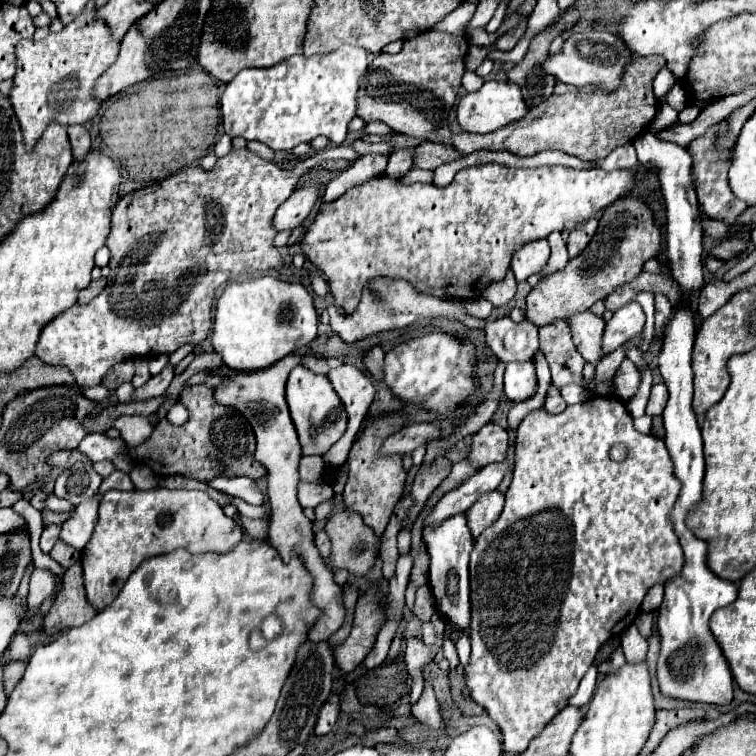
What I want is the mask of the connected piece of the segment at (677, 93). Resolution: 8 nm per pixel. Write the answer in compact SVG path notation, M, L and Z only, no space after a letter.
M677 80L677 82L675 82L675 86L667 92L667 96L663 96L663 98L661 98L661 102L669 102L669 104L671 104L675 110L679 110L679 112L685 108L687 94L685 94L685 88L681 86L681 82L679 82L679 80Z

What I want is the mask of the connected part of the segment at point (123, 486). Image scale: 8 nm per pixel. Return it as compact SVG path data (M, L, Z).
M115 470L111 476L107 476L103 480L103 484L99 488L99 494L103 496L107 490L125 490L125 492L131 492L131 490L135 490L135 486L133 486L129 474L125 474L121 470Z

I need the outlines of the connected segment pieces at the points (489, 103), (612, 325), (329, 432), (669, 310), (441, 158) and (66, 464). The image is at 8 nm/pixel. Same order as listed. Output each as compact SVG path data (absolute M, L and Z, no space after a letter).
M485 82L481 90L465 94L459 102L457 108L457 120L461 124L463 130L467 132L475 132L475 134L489 134L495 132L499 128L505 128L511 122L517 122L521 118L525 118L525 114L529 112L529 106L525 104L521 90L517 84L511 82Z
M629 302L623 308L619 308L605 326L603 354L617 350L627 340L641 334L643 326L645 326L645 312L637 302Z
M305 366L293 368L289 374L289 380L287 380L285 398L289 404L291 420L299 434L303 454L305 456L309 456L309 454L323 456L343 436L345 426L347 426L345 408L341 406L341 400L337 398L337 394L333 394L333 386L329 386L327 376L315 374Z
M657 294L655 296L655 334L663 332L671 316L673 316L673 304L663 294Z
M423 142L417 146L417 154L415 154L415 162L413 166L417 168L425 168L425 170L435 170L437 166L445 164L445 162L453 162L457 158L461 158L463 154L459 150L455 150L449 144L443 142Z
M59 450L49 458L49 464L53 468L71 468L75 462L85 460L85 456L77 450Z

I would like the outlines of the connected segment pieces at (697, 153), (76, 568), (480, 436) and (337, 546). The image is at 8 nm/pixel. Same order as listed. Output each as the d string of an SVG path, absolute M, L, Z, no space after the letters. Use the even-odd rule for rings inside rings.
M717 124L711 126L701 138L695 138L687 152L693 158L693 178L695 178L695 190L697 190L697 200L703 206L703 212L711 218L711 220L723 220L727 224L733 224L745 210L745 202L741 202L731 190L729 190L729 182L727 182L727 172L729 166L733 164L733 148L731 150L719 150L717 148L717 136L727 134L727 126L725 124Z
M75 562L65 572L63 588L61 588L59 596L55 598L49 614L45 616L43 628L45 628L47 636L57 636L59 632L85 624L95 614L97 614L97 610L89 604L87 594L85 594L81 562Z
M487 422L477 434L473 434L467 460L475 470L481 470L489 464L503 462L507 456L507 430L495 422Z
M335 512L325 526L331 538L331 568L345 568L355 576L367 574L379 556L379 538L357 512Z

